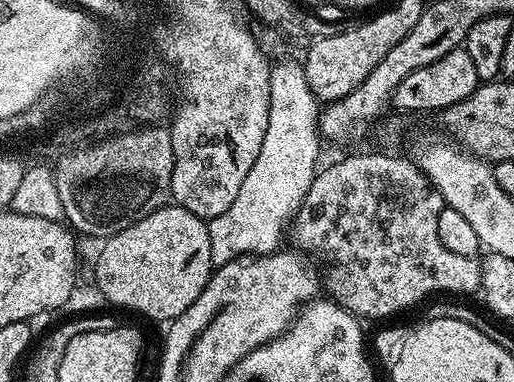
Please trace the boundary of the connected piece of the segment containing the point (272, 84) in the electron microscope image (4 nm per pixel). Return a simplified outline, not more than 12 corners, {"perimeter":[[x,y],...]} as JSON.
{"perimeter":[[276,62],[261,153],[207,223],[215,267],[280,250],[320,166],[321,104]]}

